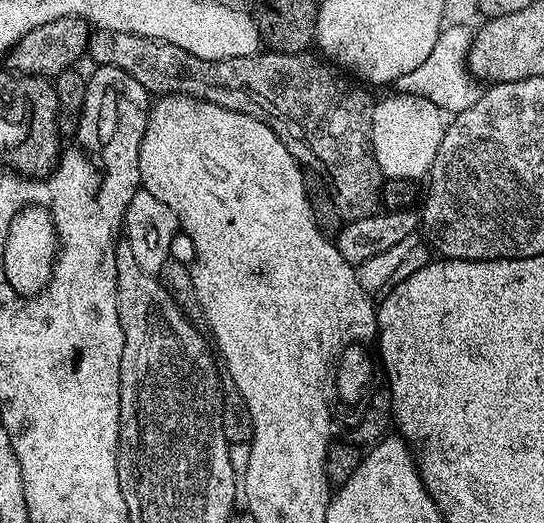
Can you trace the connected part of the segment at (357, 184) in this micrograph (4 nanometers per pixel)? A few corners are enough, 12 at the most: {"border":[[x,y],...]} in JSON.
{"border":[[104,28],[92,65],[265,122],[344,221],[380,211],[373,100],[310,51],[202,60]]}

